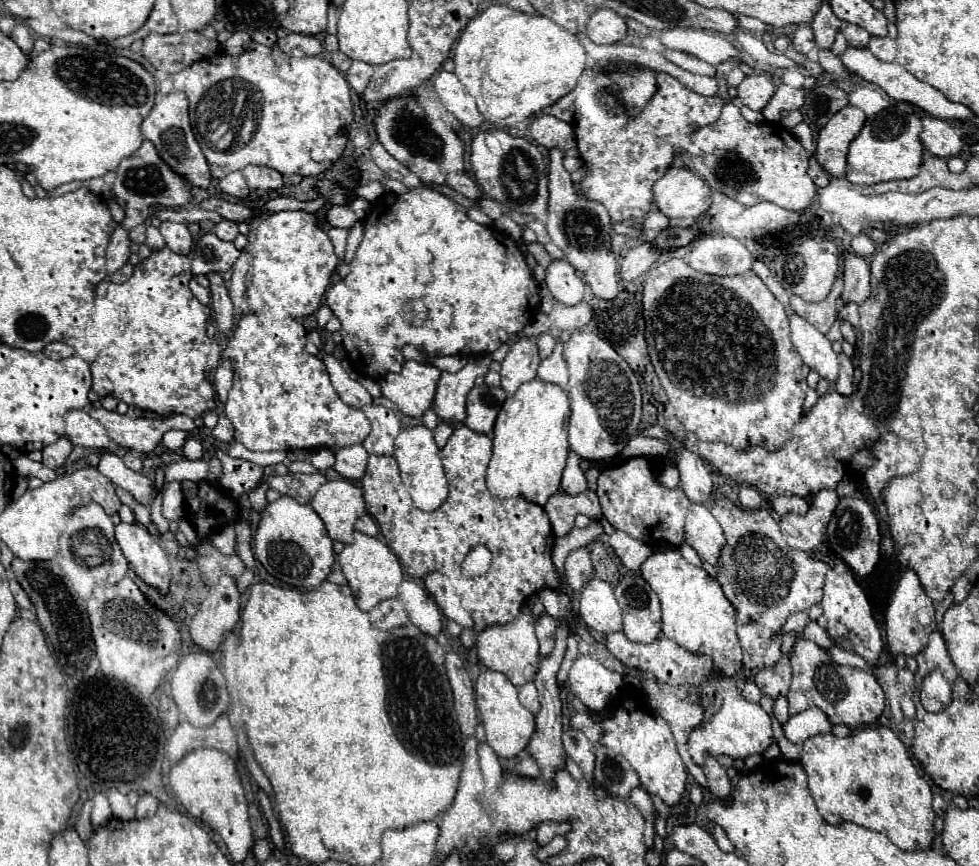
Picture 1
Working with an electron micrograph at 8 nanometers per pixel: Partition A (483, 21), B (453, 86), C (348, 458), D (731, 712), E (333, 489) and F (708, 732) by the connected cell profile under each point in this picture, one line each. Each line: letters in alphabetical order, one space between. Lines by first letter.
A
B
C
D F
E

